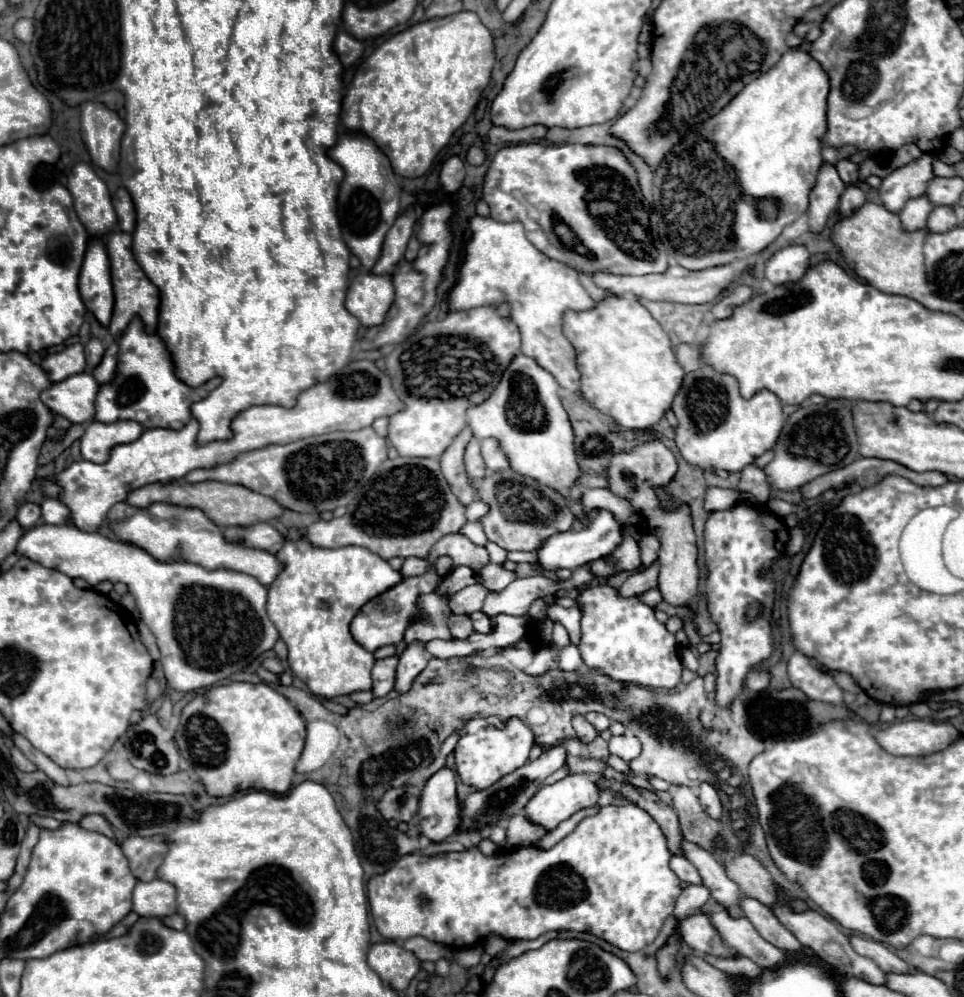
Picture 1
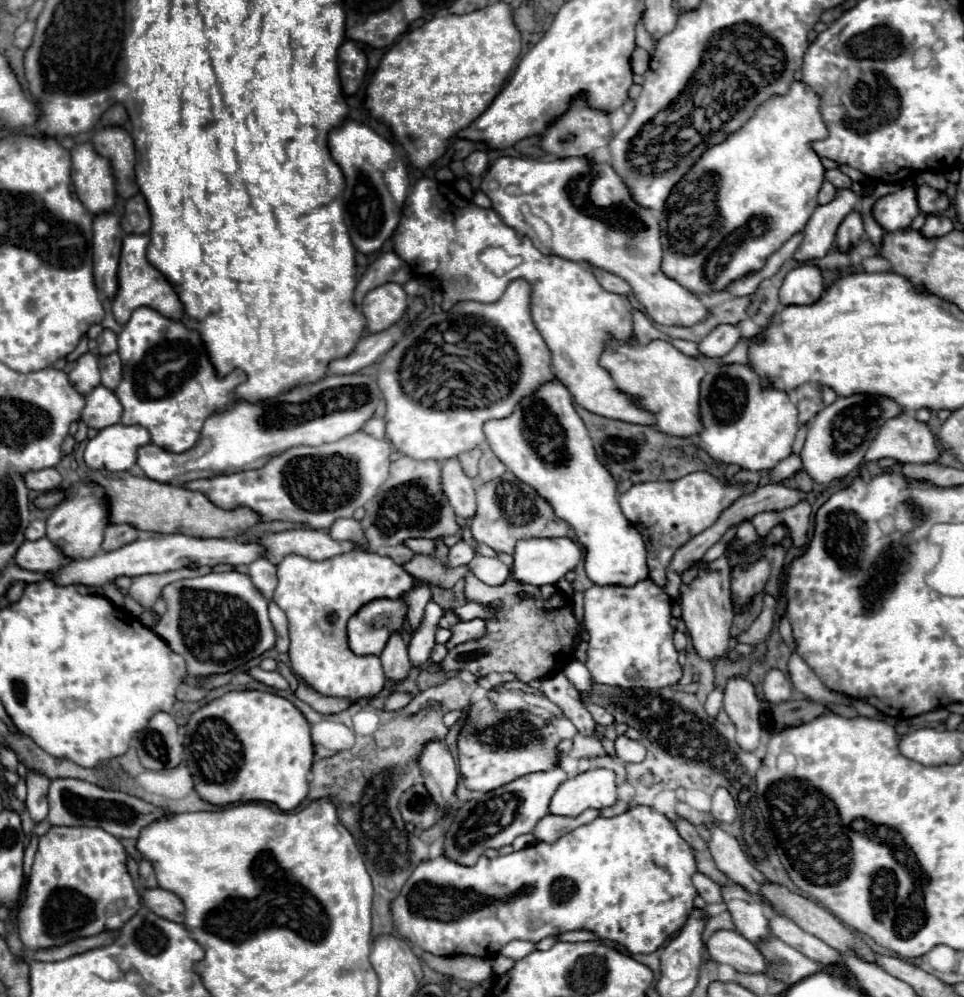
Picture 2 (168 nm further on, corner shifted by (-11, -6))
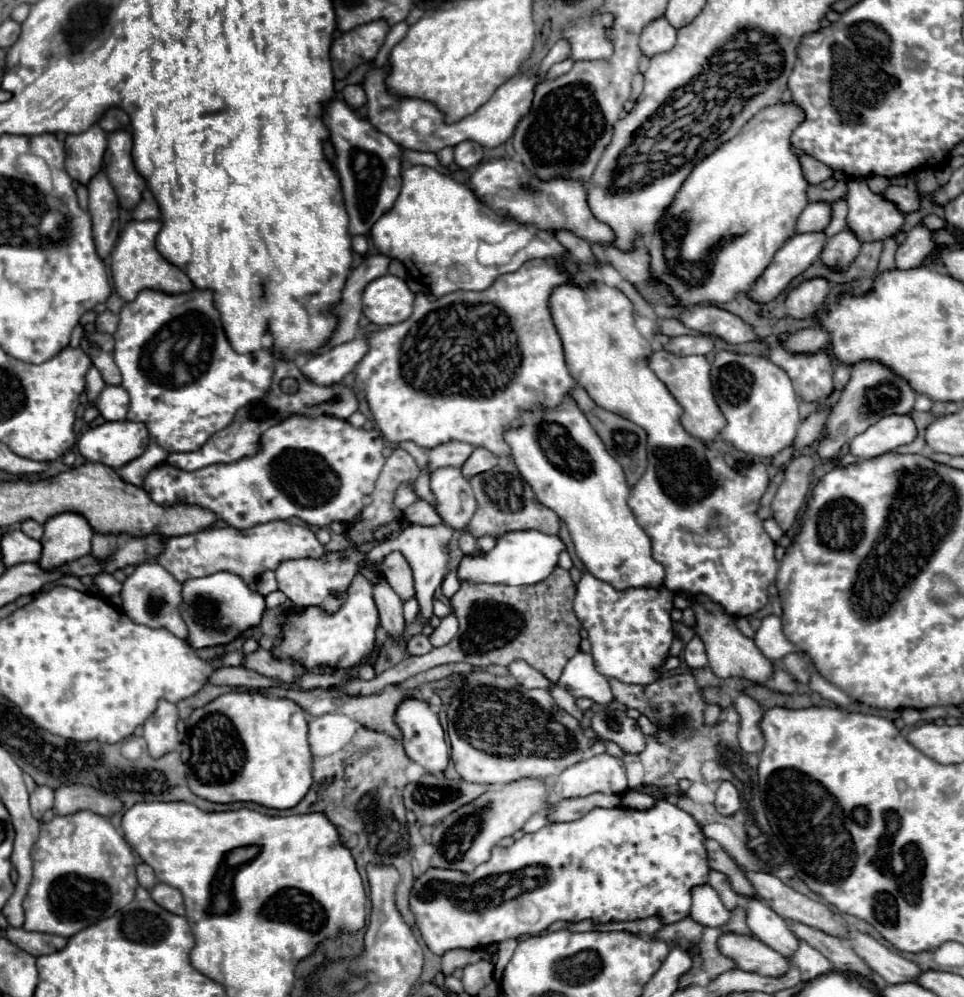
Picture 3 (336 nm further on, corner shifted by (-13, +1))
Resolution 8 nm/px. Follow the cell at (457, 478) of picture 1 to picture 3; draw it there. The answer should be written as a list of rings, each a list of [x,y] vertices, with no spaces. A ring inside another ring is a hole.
[[[439,467],[431,473],[431,489],[439,501],[437,513],[453,529],[465,529],[475,513],[471,481],[457,467]]]

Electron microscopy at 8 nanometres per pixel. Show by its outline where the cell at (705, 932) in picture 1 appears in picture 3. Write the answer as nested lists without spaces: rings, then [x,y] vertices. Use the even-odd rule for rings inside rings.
[[[727,931],[717,939],[717,947],[743,971],[779,977],[789,969],[789,961],[781,953],[763,945],[763,941],[753,935],[737,935]]]

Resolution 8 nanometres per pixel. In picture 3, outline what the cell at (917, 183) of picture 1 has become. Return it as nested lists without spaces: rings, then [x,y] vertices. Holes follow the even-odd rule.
[[[853,177],[847,181],[847,185],[847,223],[849,229],[855,229],[855,233],[859,233],[863,241],[881,241],[889,235],[895,235],[903,227],[905,213],[899,211],[893,201],[873,193],[867,187],[865,179]]]

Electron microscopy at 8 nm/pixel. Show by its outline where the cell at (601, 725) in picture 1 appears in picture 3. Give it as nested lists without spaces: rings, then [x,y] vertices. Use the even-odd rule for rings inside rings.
[[[579,651],[563,669],[563,675],[557,681],[559,687],[565,687],[573,697],[587,697],[603,707],[613,701],[609,681],[597,673],[593,657]]]

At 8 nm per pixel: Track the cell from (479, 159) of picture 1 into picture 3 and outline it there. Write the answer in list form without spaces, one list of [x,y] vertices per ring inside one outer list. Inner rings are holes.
[[[463,141],[455,147],[455,163],[461,169],[471,169],[483,159],[483,147],[475,141]]]

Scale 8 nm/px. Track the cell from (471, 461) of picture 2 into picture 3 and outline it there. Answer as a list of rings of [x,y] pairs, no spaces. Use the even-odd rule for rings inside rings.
[[[451,441],[447,445],[437,445],[435,449],[431,449],[431,471],[437,469],[437,467],[445,467],[445,465],[461,467],[469,459],[473,449],[475,449],[473,445],[461,443],[461,441]]]

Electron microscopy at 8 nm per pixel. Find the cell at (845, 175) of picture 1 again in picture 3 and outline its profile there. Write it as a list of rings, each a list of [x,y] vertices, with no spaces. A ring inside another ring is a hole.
[[[801,153],[799,159],[801,159],[803,171],[805,171],[805,179],[807,179],[811,185],[819,185],[819,183],[823,183],[825,179],[833,177],[833,169],[827,167],[825,163],[817,161],[815,157],[809,157],[809,155]]]

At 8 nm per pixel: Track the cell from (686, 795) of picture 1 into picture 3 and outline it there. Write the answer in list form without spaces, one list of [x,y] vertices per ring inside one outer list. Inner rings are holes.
[[[743,869],[743,873],[751,881],[757,897],[761,897],[785,921],[805,923],[825,933],[843,937],[843,929],[847,929],[847,925],[839,923],[827,905],[817,903],[793,891],[771,873],[759,873],[759,871],[749,871],[749,869]]]

